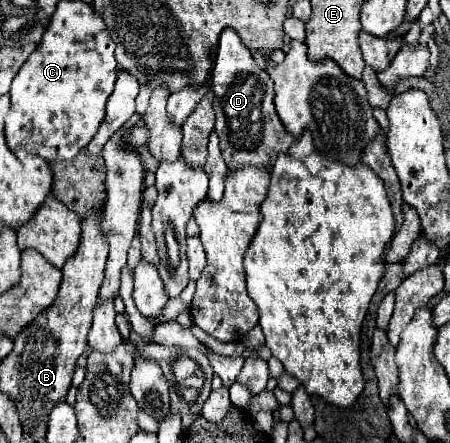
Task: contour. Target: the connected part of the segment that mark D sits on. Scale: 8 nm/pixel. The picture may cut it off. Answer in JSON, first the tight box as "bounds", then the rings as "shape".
{"bounds":[211,29,295,171],"shape":[[[223,29],[217,43],[215,67],[211,71],[211,87],[215,91],[215,133],[221,141],[221,153],[229,171],[239,167],[273,167],[279,153],[289,151],[295,137],[289,135],[277,117],[273,105],[273,81],[257,67],[251,51],[243,47],[233,29]]]}

